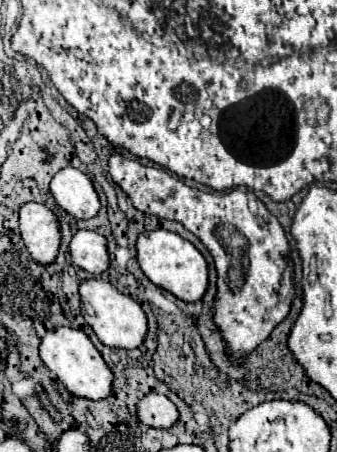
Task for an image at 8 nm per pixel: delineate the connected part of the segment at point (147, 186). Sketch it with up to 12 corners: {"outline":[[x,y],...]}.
{"outline":[[121,154],[139,212],[177,220],[217,268],[213,322],[239,366],[285,320],[289,242],[253,192],[183,184]]}

